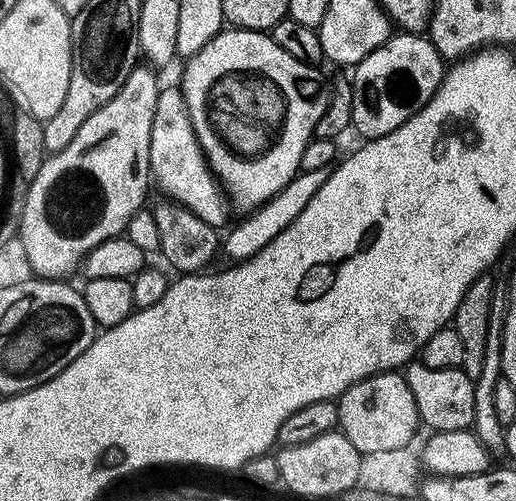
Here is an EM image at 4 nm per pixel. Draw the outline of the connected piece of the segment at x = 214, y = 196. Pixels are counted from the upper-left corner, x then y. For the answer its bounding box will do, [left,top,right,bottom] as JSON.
[149,88,231,227]

